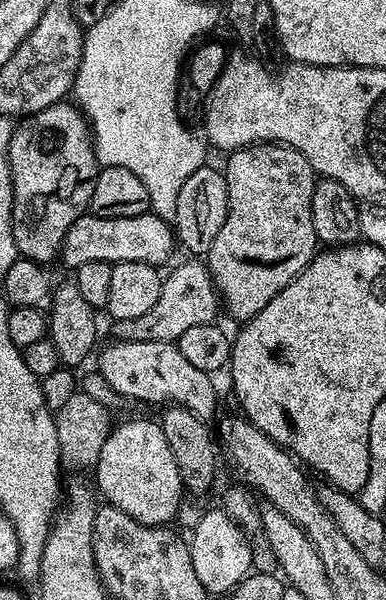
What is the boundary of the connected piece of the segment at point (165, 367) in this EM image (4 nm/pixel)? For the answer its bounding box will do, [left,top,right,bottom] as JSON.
[94,341,216,420]

